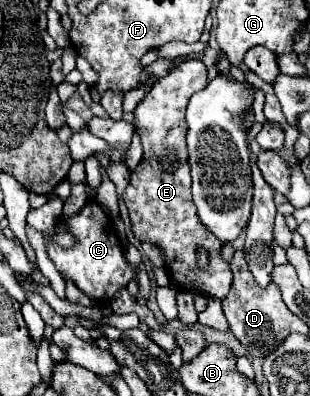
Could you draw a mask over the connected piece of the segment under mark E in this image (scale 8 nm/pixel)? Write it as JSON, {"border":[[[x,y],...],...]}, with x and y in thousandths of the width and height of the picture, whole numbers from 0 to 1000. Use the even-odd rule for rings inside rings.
{"border":[[[642,149],[590,154],[565,179],[494,210],[487,230],[429,280],[435,326],[461,361],[461,402],[423,437],[423,457],[397,487],[416,528],[429,588],[448,609],[506,619],[532,644],[545,699],[610,740],[642,740],[687,755],[726,755],[752,710],[739,664],[713,649],[713,609],[648,568],[616,497],[616,422],[603,386],[603,311],[597,275],[610,245],[668,215],[668,169]],[[661,629],[674,644],[668,674],[635,669],[635,639]]]}

